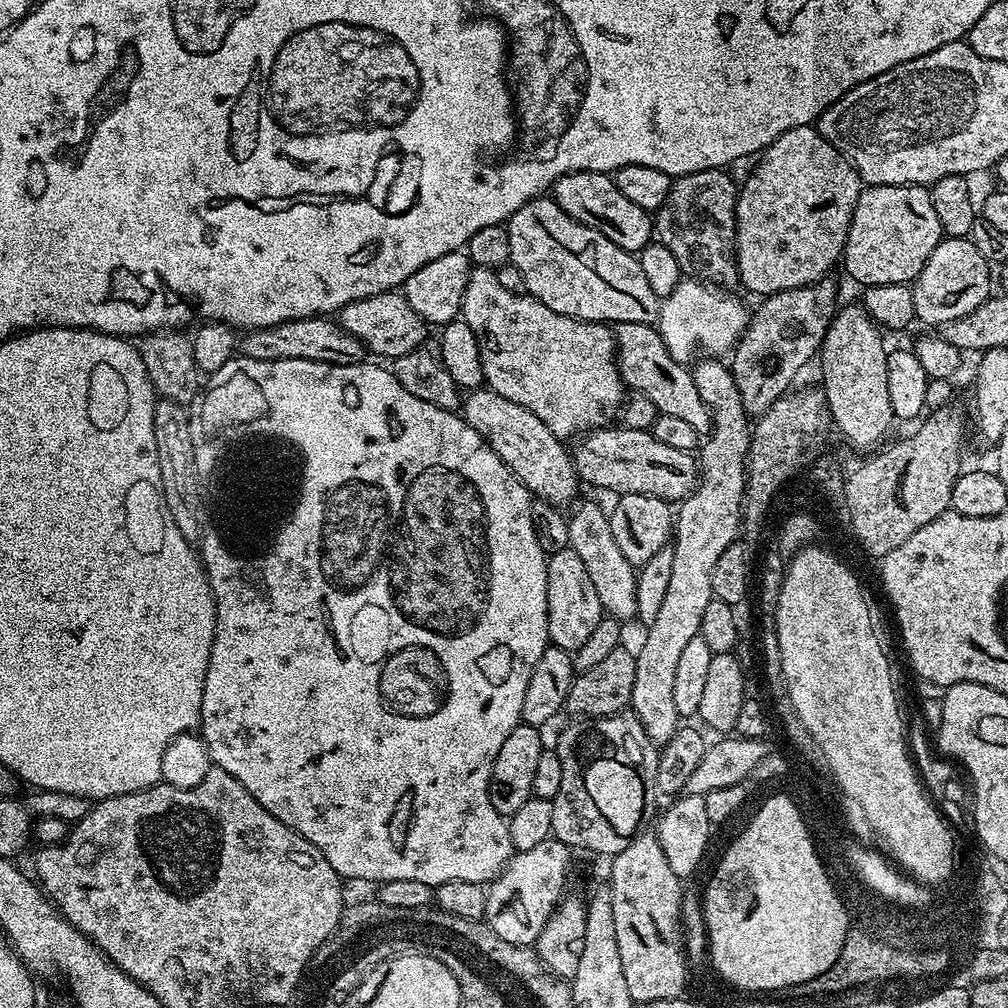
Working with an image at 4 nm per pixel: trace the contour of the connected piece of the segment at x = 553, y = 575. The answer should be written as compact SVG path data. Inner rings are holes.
M570 547L551 553L547 557L546 598L548 599L548 638L555 647L574 654L586 643L586 638L598 626L602 609L598 593L590 582L585 563Z

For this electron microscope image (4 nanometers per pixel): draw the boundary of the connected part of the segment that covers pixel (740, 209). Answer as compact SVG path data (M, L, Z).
M810 124L798 126L794 130L786 130L770 147L759 153L756 162L756 169L745 178L744 184L742 180L736 197L736 269L740 275L740 284L748 287L752 292L757 292L757 297L763 298L774 292L790 290L812 284L816 280L823 280L831 273L828 271L835 264L837 267L838 261L844 255L844 243L848 237L848 227L862 191L862 181L856 173L856 169L853 168L851 160L844 153L839 152L829 140L822 138L822 134Z

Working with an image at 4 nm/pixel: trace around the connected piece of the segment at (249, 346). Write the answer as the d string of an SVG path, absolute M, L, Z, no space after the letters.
M311 316L282 322L278 326L245 331L239 341L238 352L241 356L249 356L255 360L320 360L324 364L359 364L366 356L366 349L361 340L354 338L354 334L350 334L345 328L341 328L335 319L323 316Z

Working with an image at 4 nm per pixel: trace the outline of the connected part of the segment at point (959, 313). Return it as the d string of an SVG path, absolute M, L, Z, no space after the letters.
M941 239L940 244L934 246L934 254L930 254L926 266L922 266L922 270L910 285L914 294L916 320L933 326L954 322L970 314L970 310L978 310L978 306L982 306L989 299L993 291L992 284L994 288L993 269L988 260L978 254L978 246L974 246L971 239Z

